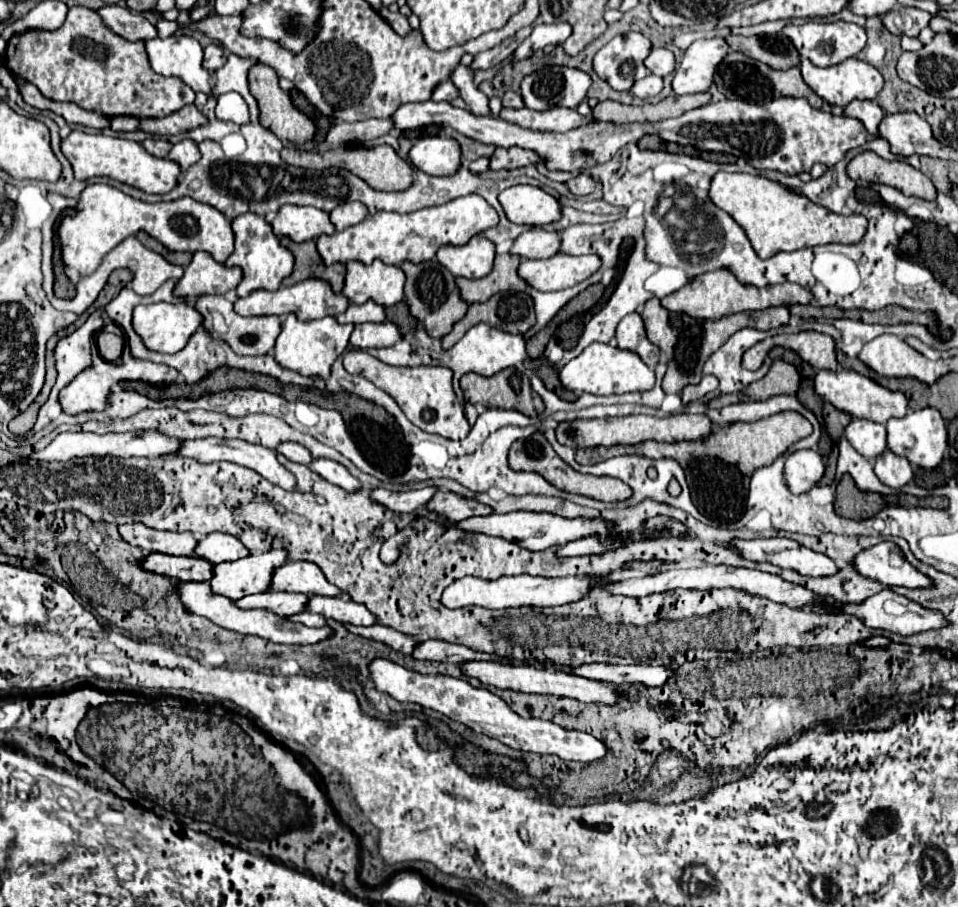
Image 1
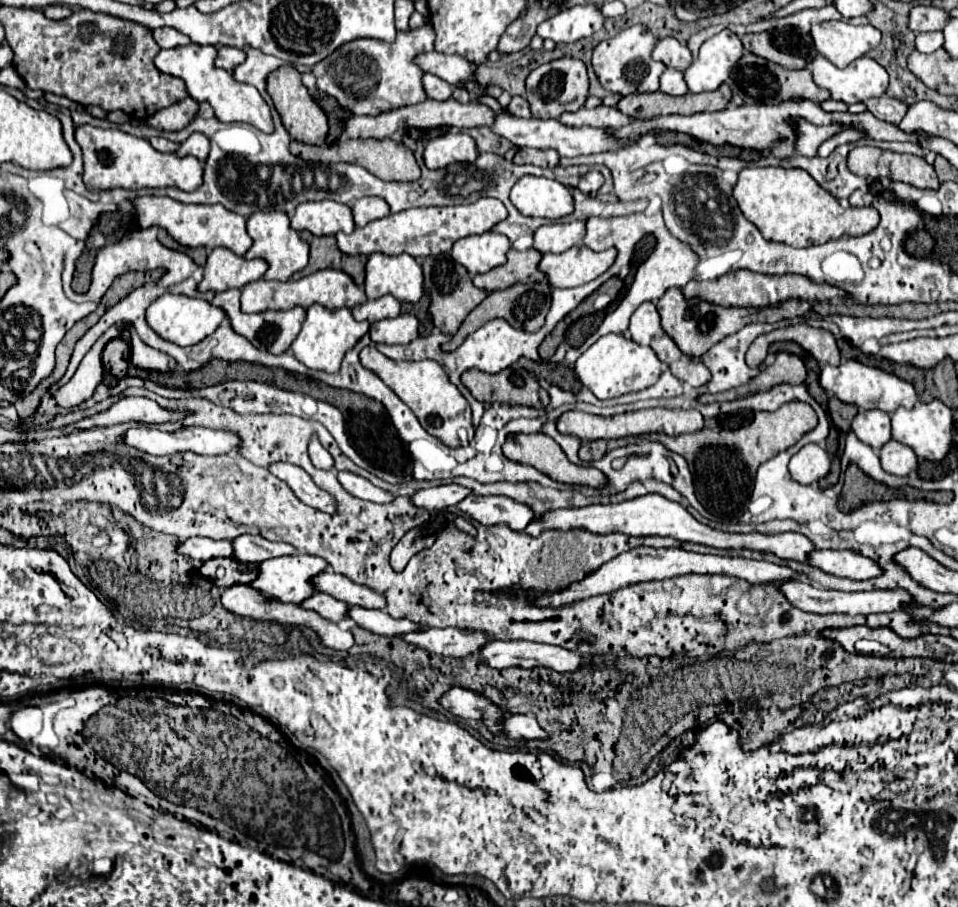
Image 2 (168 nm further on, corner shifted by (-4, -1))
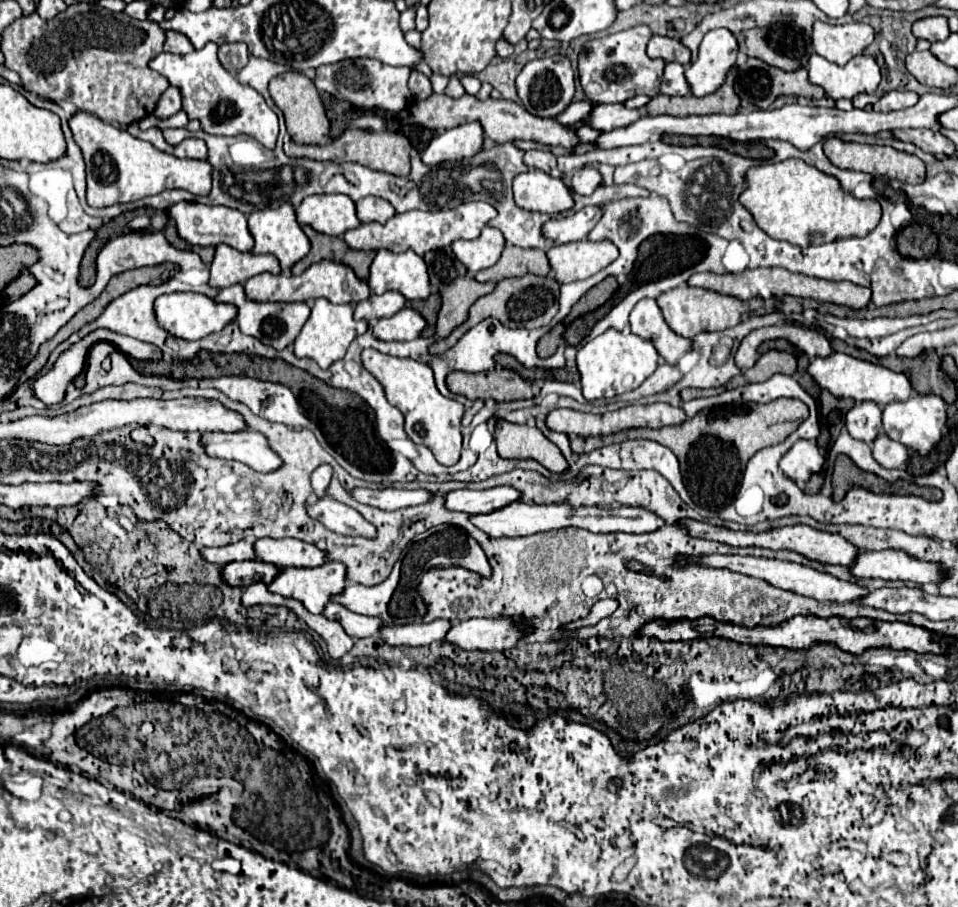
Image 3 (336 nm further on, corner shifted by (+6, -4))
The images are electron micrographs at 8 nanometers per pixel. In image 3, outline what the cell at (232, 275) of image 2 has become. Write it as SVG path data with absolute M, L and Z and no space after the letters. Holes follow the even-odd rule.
M217 245L215 257L211 263L209 285L223 289L223 287L231 287L237 283L245 283L247 279L265 271L279 273L279 265L273 255L241 253L229 245Z

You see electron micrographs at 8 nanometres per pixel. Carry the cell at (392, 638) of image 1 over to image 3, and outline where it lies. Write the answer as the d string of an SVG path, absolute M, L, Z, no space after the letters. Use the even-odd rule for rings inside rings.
M505 617L467 619L451 625L443 643L451 643L465 651L505 651L511 649L525 629L517 629Z

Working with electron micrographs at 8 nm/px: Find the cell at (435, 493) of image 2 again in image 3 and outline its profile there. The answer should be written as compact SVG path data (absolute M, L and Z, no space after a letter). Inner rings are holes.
M493 487L485 491L471 491L471 489L459 489L449 491L443 495L443 503L451 511L463 511L463 513L491 513L493 509L499 509L501 505L513 503L519 499L519 493L513 487Z

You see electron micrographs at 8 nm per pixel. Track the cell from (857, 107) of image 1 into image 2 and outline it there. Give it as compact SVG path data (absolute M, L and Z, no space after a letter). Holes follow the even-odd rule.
M881 96L881 98L871 98L865 102L867 110L877 116L879 120L891 122L891 124L899 124L903 120L903 116L907 114L907 104L903 100L897 98L889 98L889 96Z

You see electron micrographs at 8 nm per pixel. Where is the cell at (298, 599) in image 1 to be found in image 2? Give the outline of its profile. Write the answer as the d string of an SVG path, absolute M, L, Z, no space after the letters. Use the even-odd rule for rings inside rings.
M317 592L315 596L301 602L301 606L307 608L307 610L315 610L317 614L321 614L323 618L333 620L333 622L347 620L347 610L349 610L349 606L345 602L339 602L325 592Z

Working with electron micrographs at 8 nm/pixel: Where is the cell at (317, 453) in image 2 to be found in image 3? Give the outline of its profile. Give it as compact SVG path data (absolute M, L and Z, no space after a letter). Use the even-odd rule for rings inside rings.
M319 465L313 475L311 475L311 485L313 485L313 493L315 497L323 497L325 495L325 489L331 481L331 475L333 475L333 469L331 465Z

